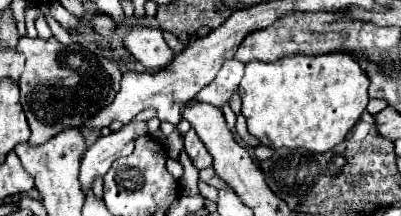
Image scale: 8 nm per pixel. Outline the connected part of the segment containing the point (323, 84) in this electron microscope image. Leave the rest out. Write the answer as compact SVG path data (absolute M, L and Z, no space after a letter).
M326 53L326 55L286 55L272 63L248 63L246 73L240 83L242 115L246 117L248 131L260 139L262 145L280 149L308 149L314 153L324 153L344 141L346 133L358 123L358 117L368 105L368 77L360 69L358 61L350 53Z

